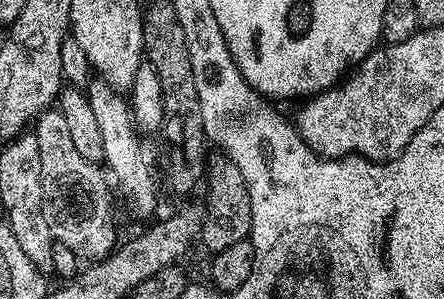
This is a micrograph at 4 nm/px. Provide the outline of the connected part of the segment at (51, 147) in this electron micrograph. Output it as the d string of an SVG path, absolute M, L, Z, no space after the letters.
M49 110L36 117L34 131L38 138L38 154L42 154L42 211L53 241L65 243L77 257L85 256L88 262L104 260L118 244L112 196L108 193L109 181L105 173L100 173L97 165L86 162L86 158L78 154L70 139L66 118L62 118L59 110Z

